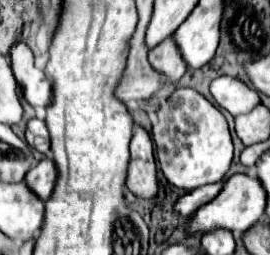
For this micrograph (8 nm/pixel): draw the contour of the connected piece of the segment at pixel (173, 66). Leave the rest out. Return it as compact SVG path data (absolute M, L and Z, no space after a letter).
M173 35L163 39L157 47L153 47L149 51L149 63L165 75L167 83L175 83L187 71L187 63L181 57L181 51L179 51Z

